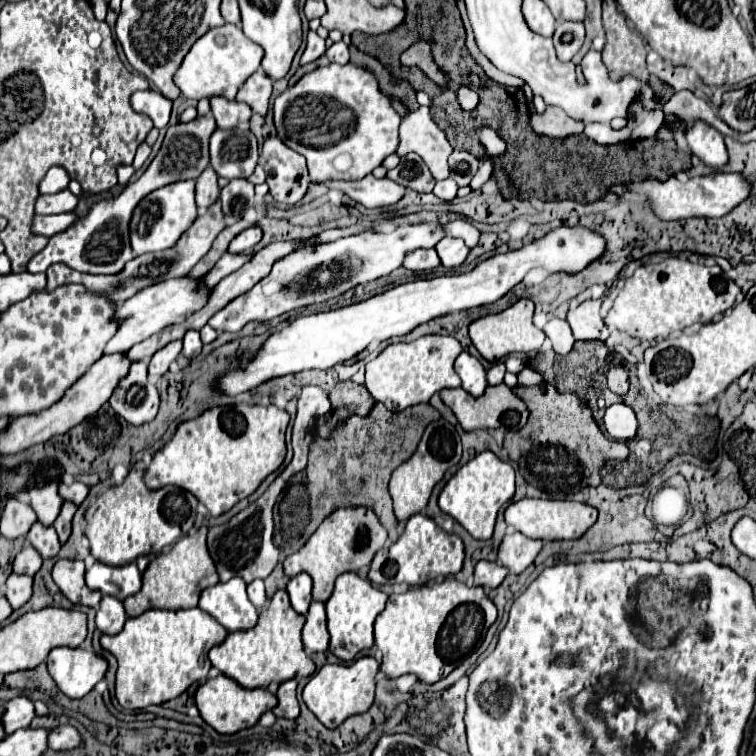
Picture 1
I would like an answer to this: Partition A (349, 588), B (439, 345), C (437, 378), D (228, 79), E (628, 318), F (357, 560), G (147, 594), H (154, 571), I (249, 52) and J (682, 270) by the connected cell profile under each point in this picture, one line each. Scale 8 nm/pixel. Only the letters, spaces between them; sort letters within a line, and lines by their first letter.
A
B C
D I
E J
F
G H

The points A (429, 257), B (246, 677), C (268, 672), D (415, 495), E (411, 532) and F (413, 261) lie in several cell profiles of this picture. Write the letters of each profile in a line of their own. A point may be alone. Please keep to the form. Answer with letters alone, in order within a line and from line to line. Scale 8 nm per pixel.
A F
B C
D
E

